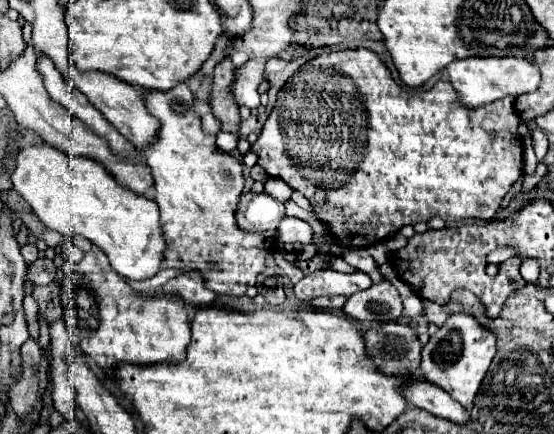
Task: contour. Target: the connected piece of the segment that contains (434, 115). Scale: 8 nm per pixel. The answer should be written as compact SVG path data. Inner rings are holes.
M367 48L337 50L303 64L279 90L277 102L257 138L257 162L269 176L285 180L293 190L311 200L317 218L329 226L343 248L371 246L397 234L405 224L415 226L433 216L447 222L461 218L491 220L523 168L523 144L517 134L521 118L513 102L515 98L501 98L487 106L467 108L457 102L451 82L437 82L425 92L407 92L391 78L389 68L375 52ZM301 138L315 144L349 142L349 152L361 152L361 164L355 172L345 172L347 176L339 188L323 188L307 178L309 166L299 166L287 154L287 142L301 142Z

